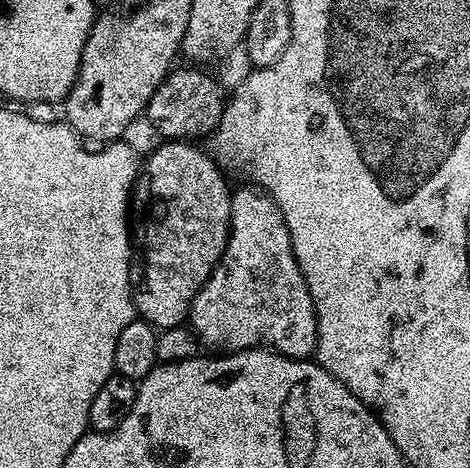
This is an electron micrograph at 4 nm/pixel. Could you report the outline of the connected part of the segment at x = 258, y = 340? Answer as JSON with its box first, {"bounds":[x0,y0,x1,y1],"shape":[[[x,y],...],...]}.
{"bounds":[187,188,317,359],"shape":[[[256,188],[232,190],[233,198],[231,199],[231,223],[229,224],[229,241],[225,245],[225,250],[221,256],[221,262],[215,267],[215,271],[207,279],[207,283],[203,283],[203,287],[199,291],[199,295],[195,295],[193,306],[189,308],[187,318],[188,324],[191,326],[192,332],[197,334],[197,340],[202,346],[205,345],[206,350],[220,351],[222,354],[238,353],[240,349],[273,349],[276,353],[282,353],[288,357],[300,357],[309,359],[314,356],[317,347],[317,312],[313,309],[313,300],[309,294],[307,283],[303,279],[303,275],[299,271],[299,263],[293,254],[293,244],[291,243],[291,235],[289,228],[285,222],[285,216],[279,211],[279,207],[270,199],[269,194]]]}

